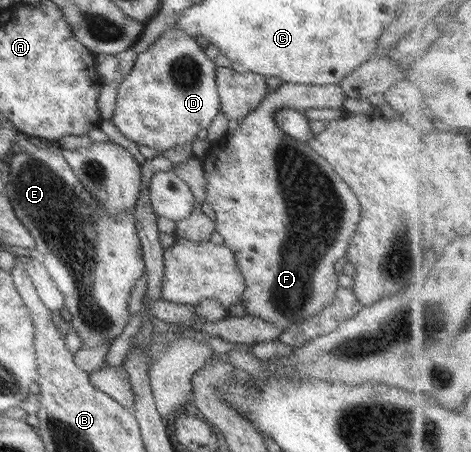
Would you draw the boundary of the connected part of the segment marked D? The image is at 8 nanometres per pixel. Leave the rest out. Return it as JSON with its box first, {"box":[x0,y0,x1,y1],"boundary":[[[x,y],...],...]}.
{"box":[110,29,220,153],"boundary":[[[170,29],[134,60],[132,71],[126,75],[118,86],[117,104],[110,121],[120,130],[120,133],[134,141],[139,146],[157,149],[160,153],[172,149],[175,145],[192,144],[196,133],[206,129],[212,120],[220,113],[220,98],[215,82],[217,66],[206,55],[195,38],[183,33],[180,29]]]}

